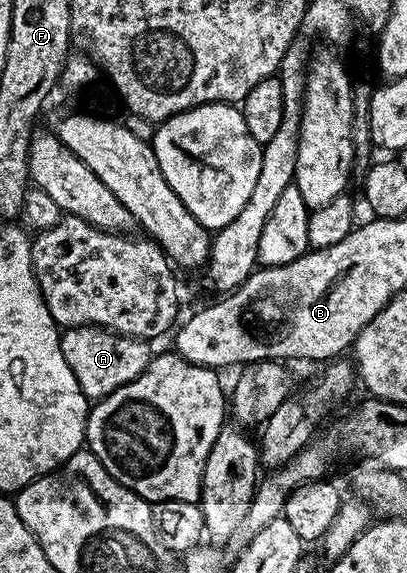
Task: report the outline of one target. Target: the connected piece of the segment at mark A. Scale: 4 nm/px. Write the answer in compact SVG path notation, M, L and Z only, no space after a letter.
M69 327L60 334L59 340L61 353L65 353L65 361L69 361L69 369L73 369L77 385L81 385L91 401L103 399L109 393L121 389L121 385L133 381L147 368L153 355L144 340L119 335L105 327Z

